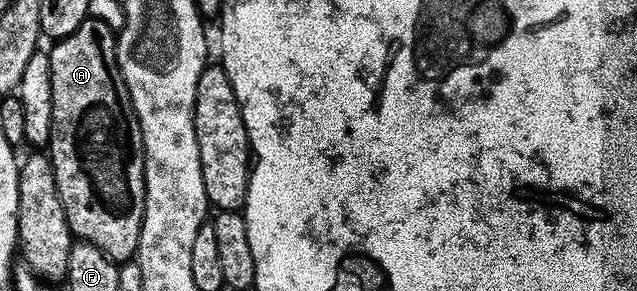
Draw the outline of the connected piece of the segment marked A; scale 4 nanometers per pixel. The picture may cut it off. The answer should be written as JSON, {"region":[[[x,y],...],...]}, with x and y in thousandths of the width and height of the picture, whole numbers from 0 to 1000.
{"region":[[[138,58],[108,127],[78,165],[83,278],[83,416],[77,529],[89,622],[89,663],[119,825],[149,842],[173,890],[192,911],[214,887],[228,718],[224,605],[224,460],[206,357],[196,278],[184,223],[184,120],[165,72]]]}

